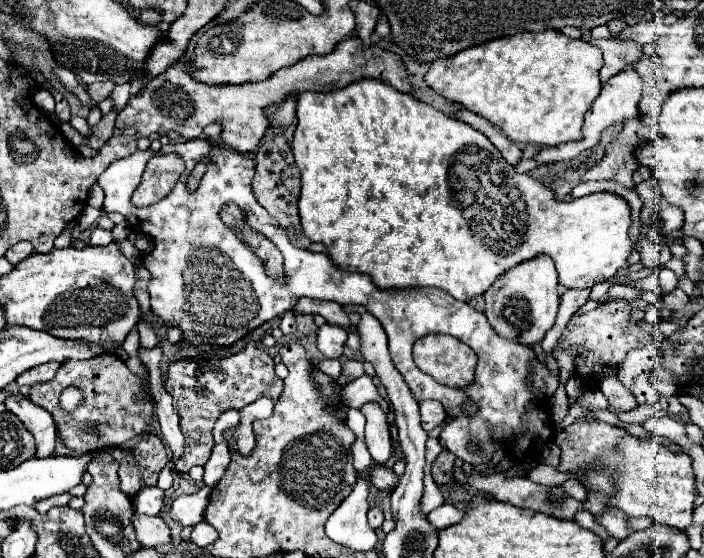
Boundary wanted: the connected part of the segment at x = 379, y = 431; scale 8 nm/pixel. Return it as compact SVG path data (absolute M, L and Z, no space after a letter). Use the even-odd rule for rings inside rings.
M377 402L365 404L361 412L367 418L365 426L365 442L367 448L375 460L375 464L385 464L391 458L391 436L389 436L389 424L387 414L381 410Z

